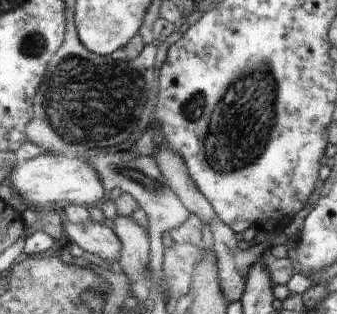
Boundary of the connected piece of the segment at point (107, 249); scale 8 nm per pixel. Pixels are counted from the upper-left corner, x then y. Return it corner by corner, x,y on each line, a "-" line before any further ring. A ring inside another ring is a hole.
87,220
85,223
76,224
67,221
63,226
70,242
79,245
83,251
95,253
110,261
117,259
121,242
105,222

